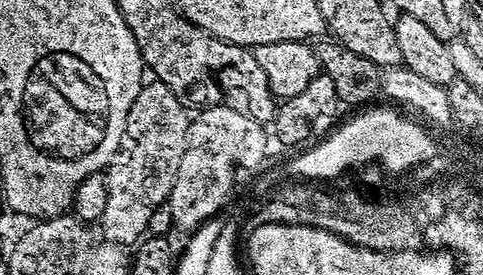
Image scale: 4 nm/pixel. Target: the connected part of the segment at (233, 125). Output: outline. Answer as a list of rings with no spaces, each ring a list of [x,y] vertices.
[[[226,104],[209,105],[201,108],[200,113],[191,118],[188,127],[188,142],[182,155],[182,163],[178,167],[178,175],[174,179],[174,187],[170,191],[167,204],[170,206],[172,224],[177,230],[181,229],[184,235],[195,233],[198,226],[211,221],[217,216],[216,212],[225,208],[224,195],[231,185],[232,168],[235,165],[248,165],[251,168],[259,166],[264,160],[264,152],[268,149],[268,137],[264,134],[265,126],[255,121],[248,113],[238,109],[231,109]]]

